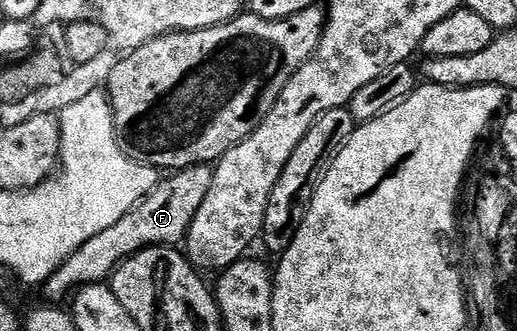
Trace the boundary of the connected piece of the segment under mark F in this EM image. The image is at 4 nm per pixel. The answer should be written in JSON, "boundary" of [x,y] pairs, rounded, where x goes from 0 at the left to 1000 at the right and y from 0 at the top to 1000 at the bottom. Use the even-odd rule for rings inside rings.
{"boundary":[[[371,502],[368,514],[352,514],[306,547],[298,574],[230,677],[215,677],[207,701],[168,725],[161,749],[153,749],[128,792],[83,855],[83,879],[97,915],[118,918],[143,882],[201,855],[217,843],[221,816],[257,767],[284,752],[288,743],[333,743],[356,734],[377,665],[377,640],[400,595],[400,568],[408,568],[412,502]]]}

